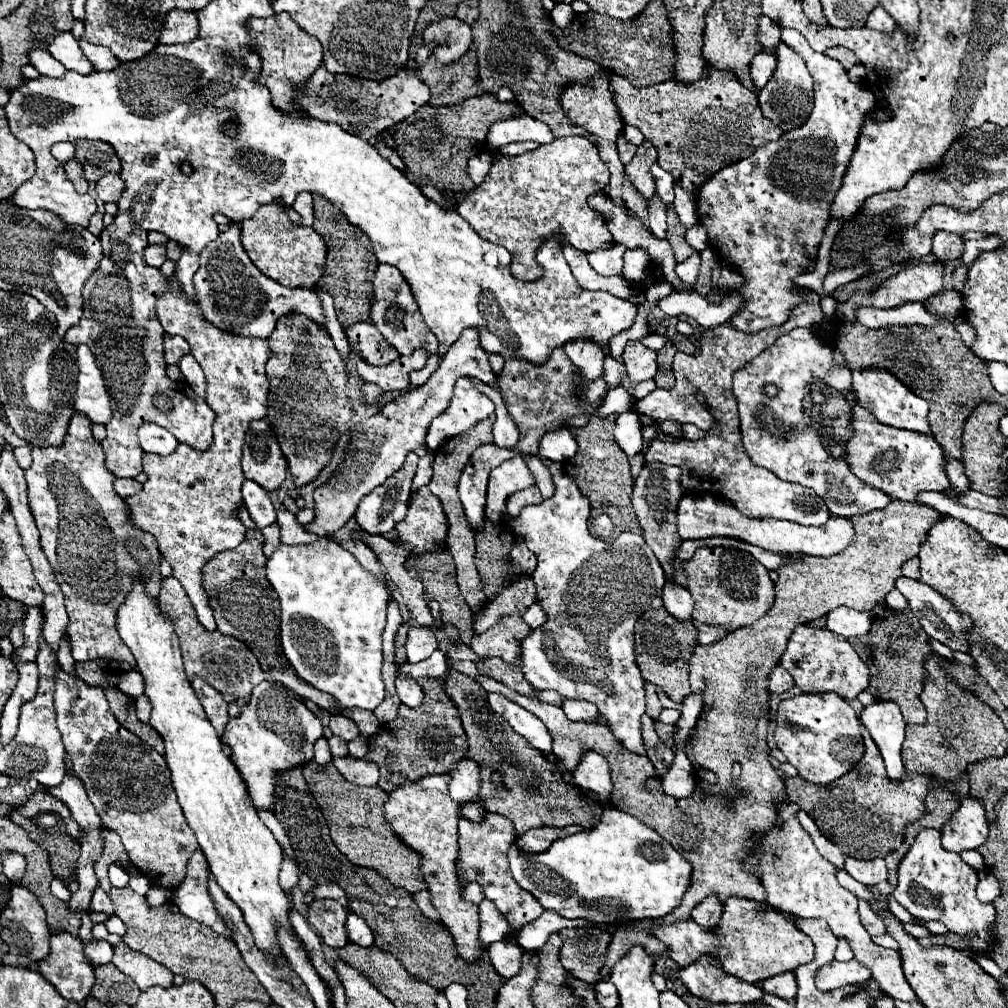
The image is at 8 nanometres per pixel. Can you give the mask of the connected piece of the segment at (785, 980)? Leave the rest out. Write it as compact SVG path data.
M792 971L784 973L784 975L776 975L770 977L768 981L762 981L762 991L766 993L776 993L782 999L794 999L796 997L796 975Z

